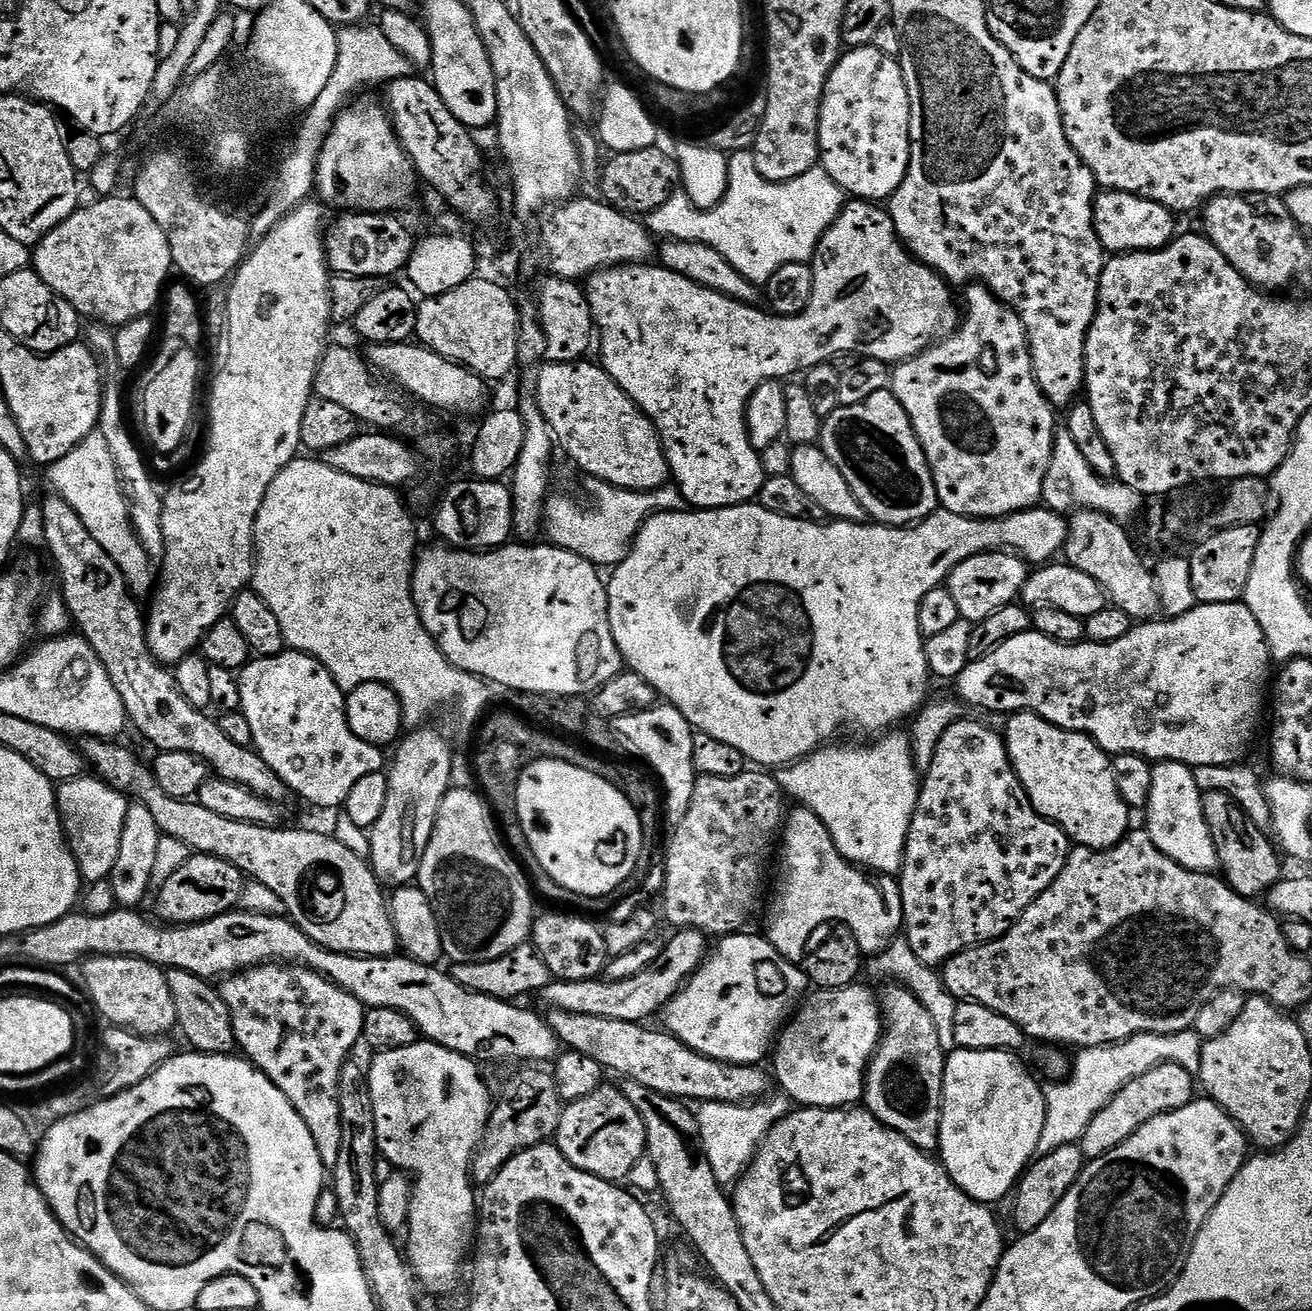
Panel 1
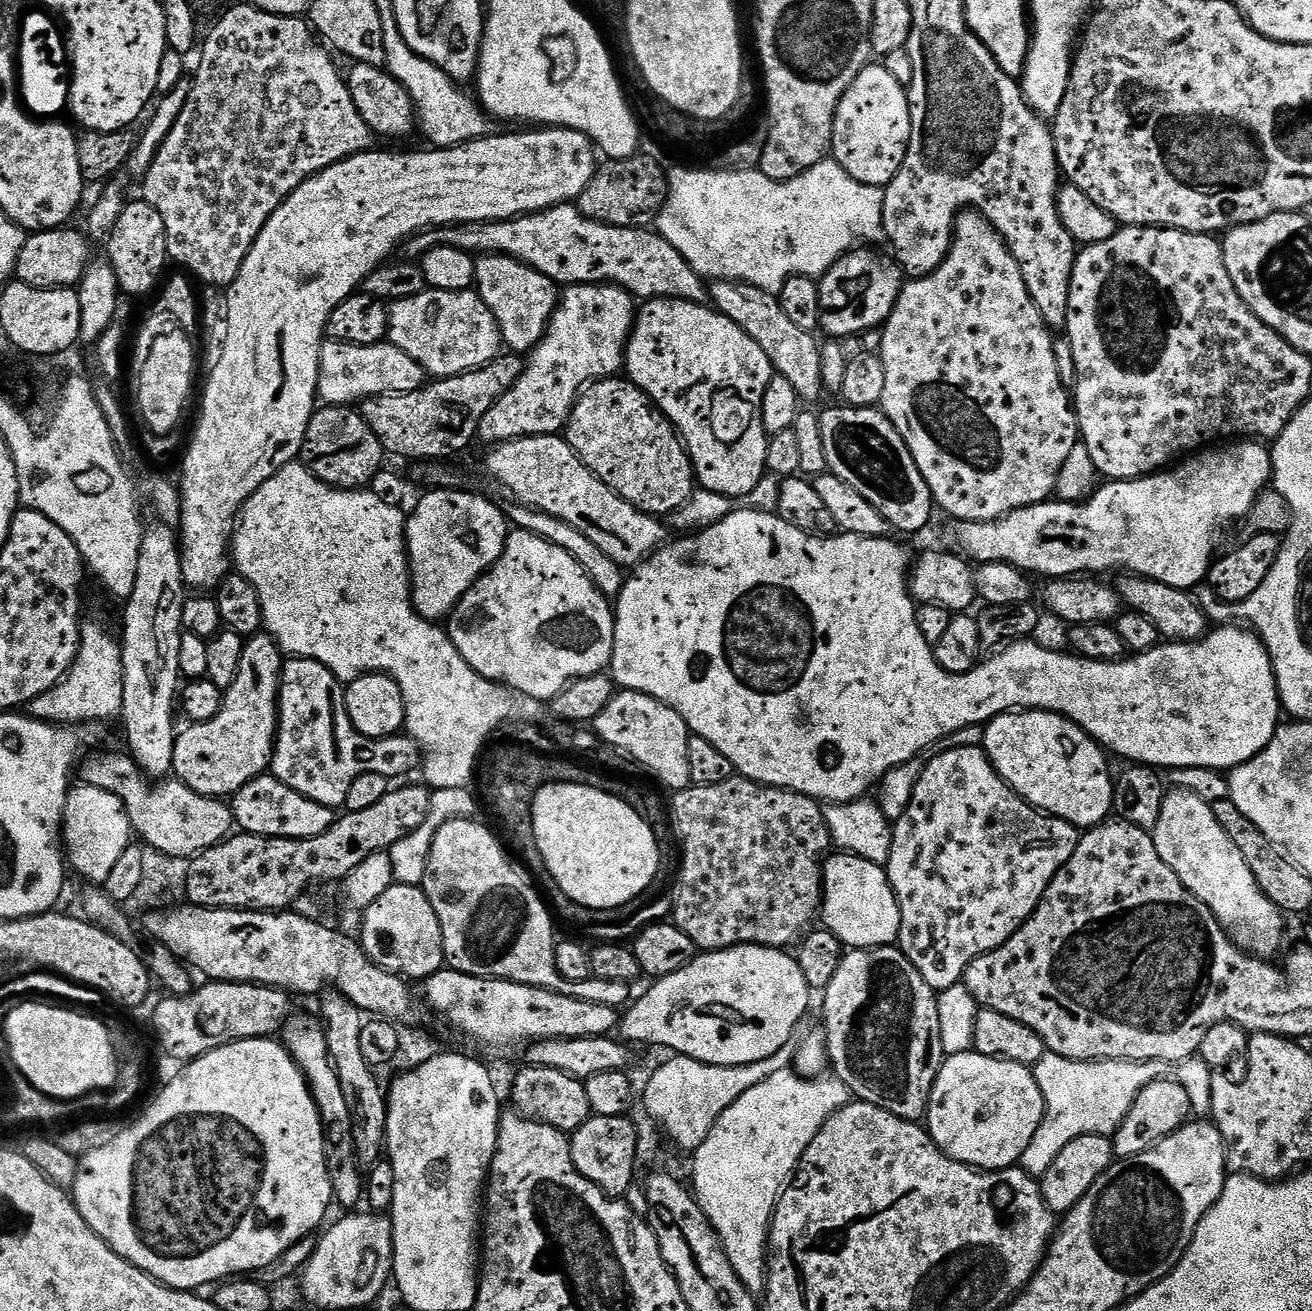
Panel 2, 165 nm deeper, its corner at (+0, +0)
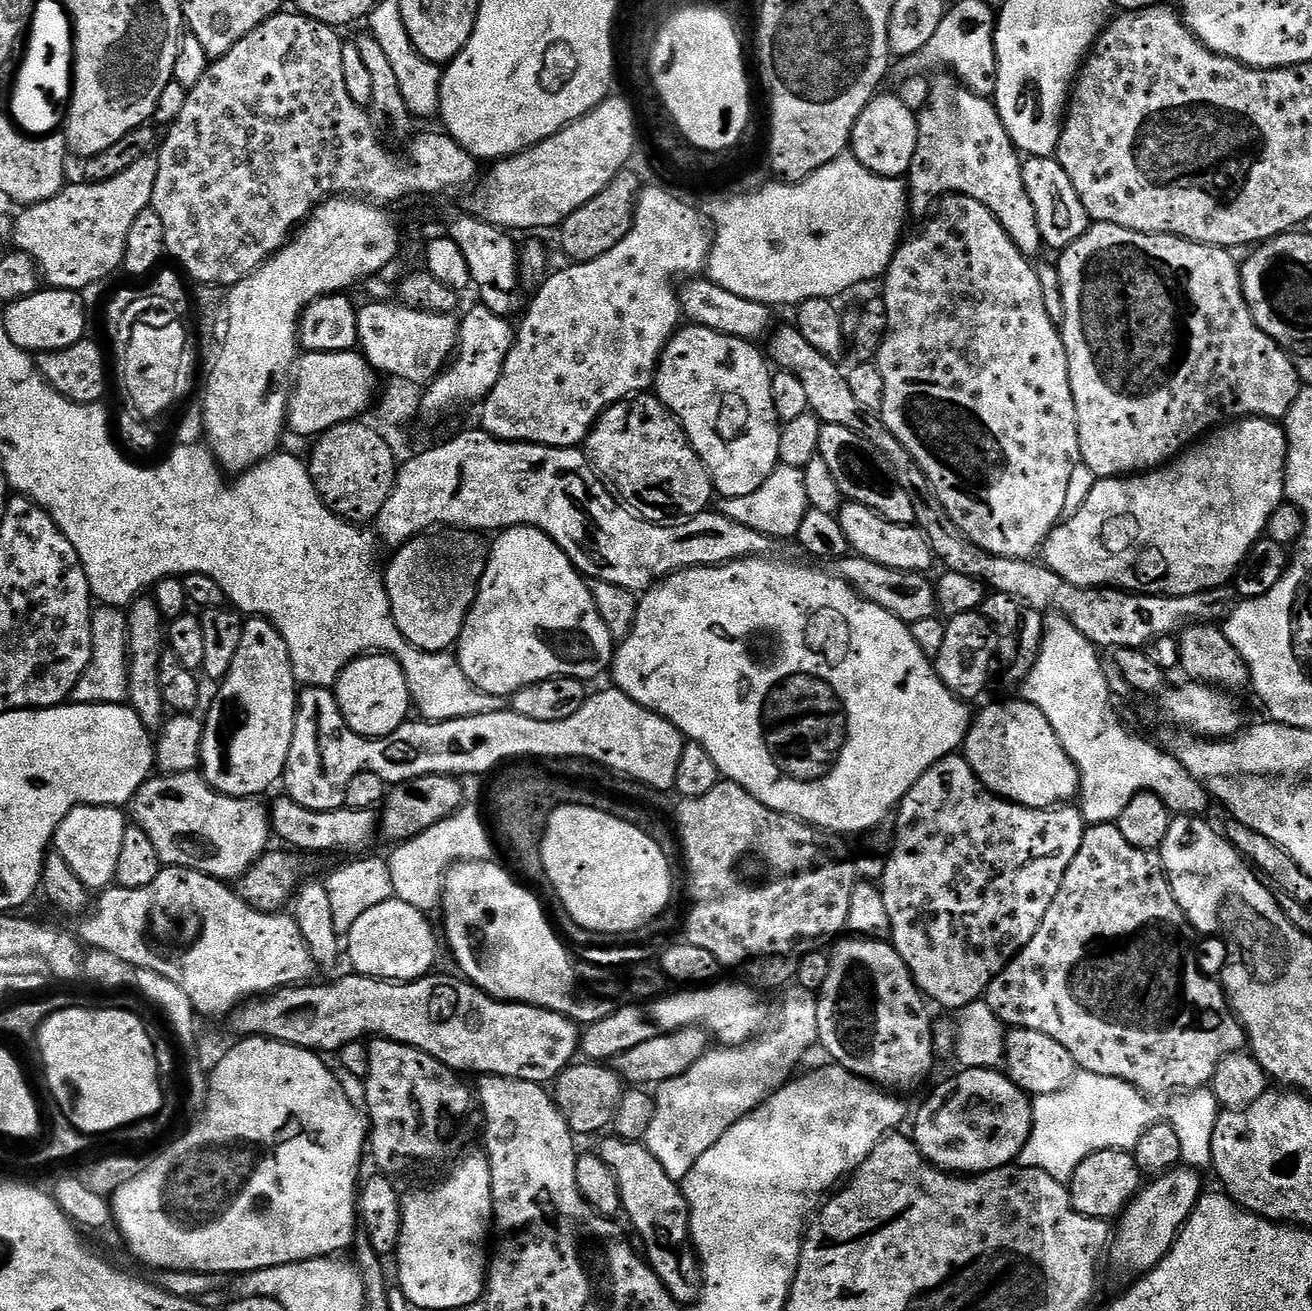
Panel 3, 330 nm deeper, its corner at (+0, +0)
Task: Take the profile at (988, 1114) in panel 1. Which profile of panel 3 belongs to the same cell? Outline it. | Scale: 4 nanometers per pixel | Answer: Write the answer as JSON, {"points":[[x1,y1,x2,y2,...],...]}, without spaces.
{"points":[[966,1068,957,1071,957,1073,957,1076,952,1076,949,1080,942,1081,929,1094,928,1101,917,1112,915,1109,914,1120,916,1116,916,1133,914,1133,914,1139,916,1149,924,1155,927,1163,934,1164,937,1168,949,1174,979,1174,981,1172,993,1172,995,1168,1009,1167,1019,1157,1021,1150,1024,1149,1025,1142,1028,1141,1029,1134,1032,1132,1032,1100,1028,1093,1021,1090,1003,1071,990,1068]]}

